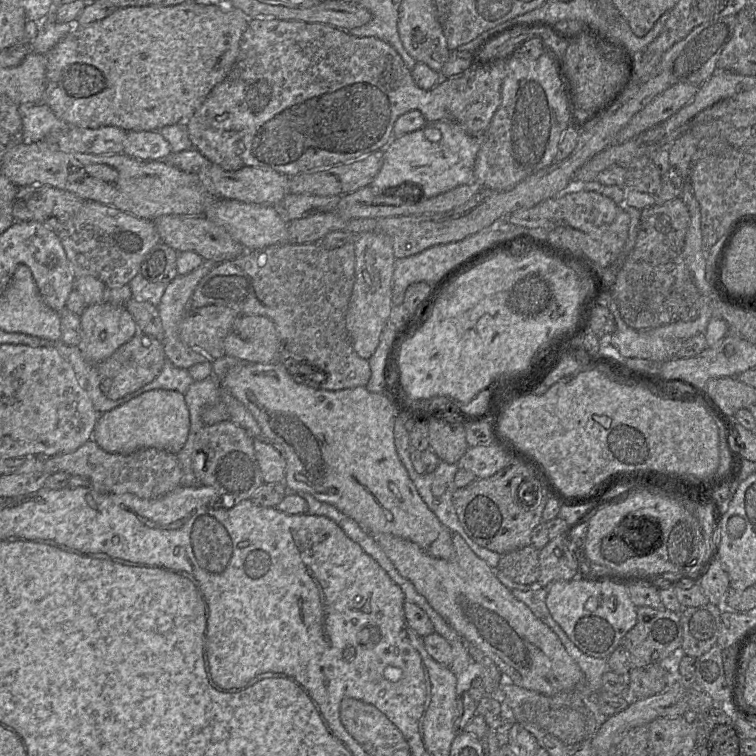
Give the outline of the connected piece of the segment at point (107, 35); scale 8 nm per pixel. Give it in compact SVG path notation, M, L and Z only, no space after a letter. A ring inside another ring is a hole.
M185 2L178 5L141 6L116 9L110 16L80 27L76 23L74 29L60 40L45 56L46 89L43 103L48 105L53 113L65 123L80 127L96 129L104 126L115 126L130 131L159 131L163 127L186 121L202 105L211 90L225 79L231 71L238 53L240 40L246 31L250 19L240 10L234 8L221 8L214 4L200 4Z

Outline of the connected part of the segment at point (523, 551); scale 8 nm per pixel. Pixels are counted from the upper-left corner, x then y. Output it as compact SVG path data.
M530 544L503 554L495 570L501 571L516 583L533 584L540 575L539 550Z

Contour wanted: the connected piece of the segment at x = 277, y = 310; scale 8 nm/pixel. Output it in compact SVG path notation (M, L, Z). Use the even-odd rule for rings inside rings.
M285 243L270 246L262 250L247 251L242 256L216 264L215 267L202 278L191 297L191 309L198 309L209 305L226 306L234 310L237 315L260 315L270 318L280 340L277 363L285 367L291 377L298 383L321 390L337 391L343 389L365 387L371 377L369 361L361 358L353 348L353 344L346 328L346 312L355 283L355 243L349 243L340 248L326 249L319 243Z

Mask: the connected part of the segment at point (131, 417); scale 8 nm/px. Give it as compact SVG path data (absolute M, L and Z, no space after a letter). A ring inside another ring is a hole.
M156 389L100 415L93 440L105 451L130 454L143 448L158 448L178 454L190 432L190 413L185 395L175 390Z

